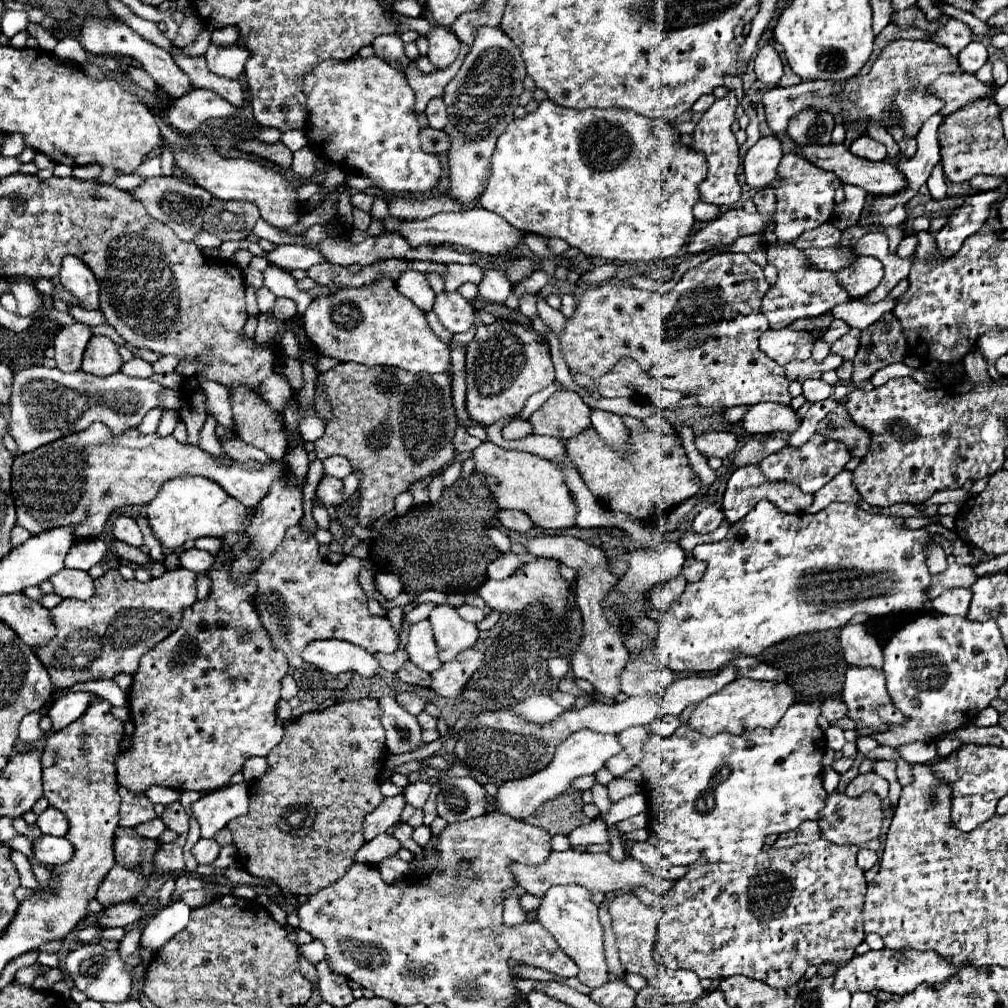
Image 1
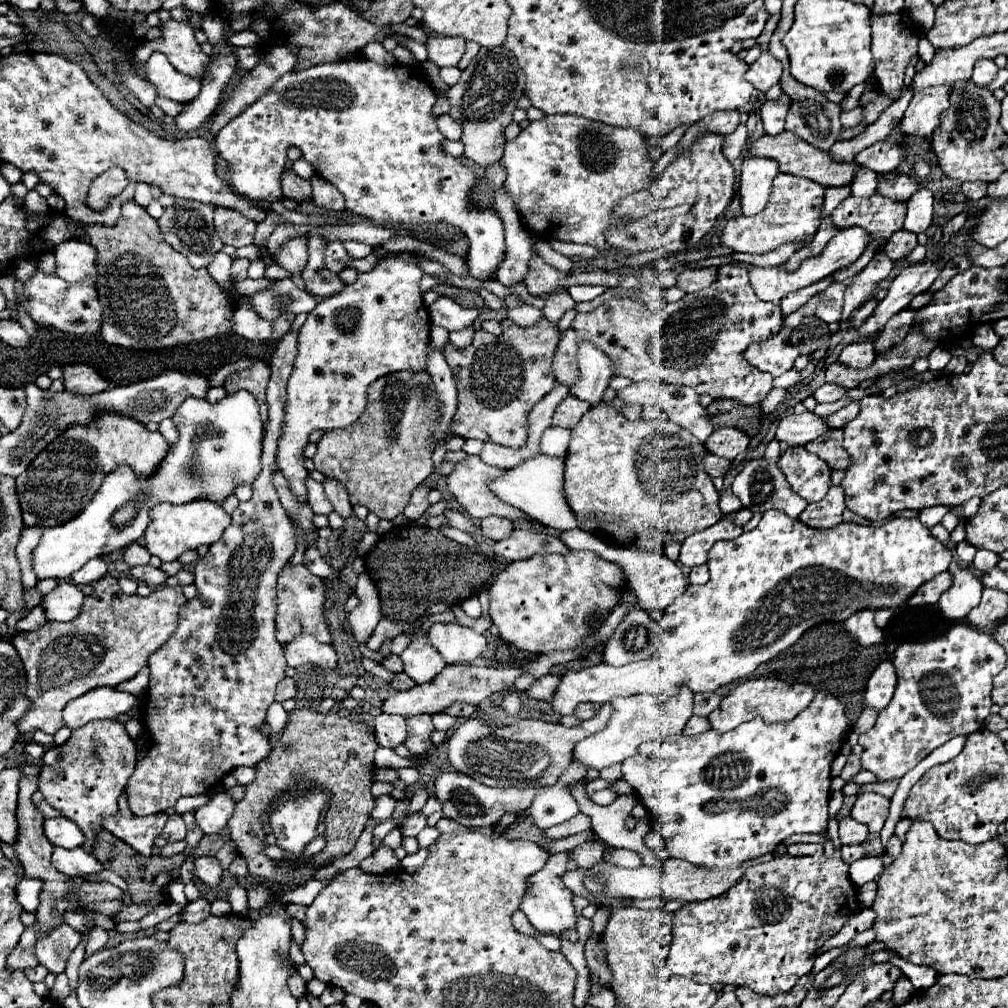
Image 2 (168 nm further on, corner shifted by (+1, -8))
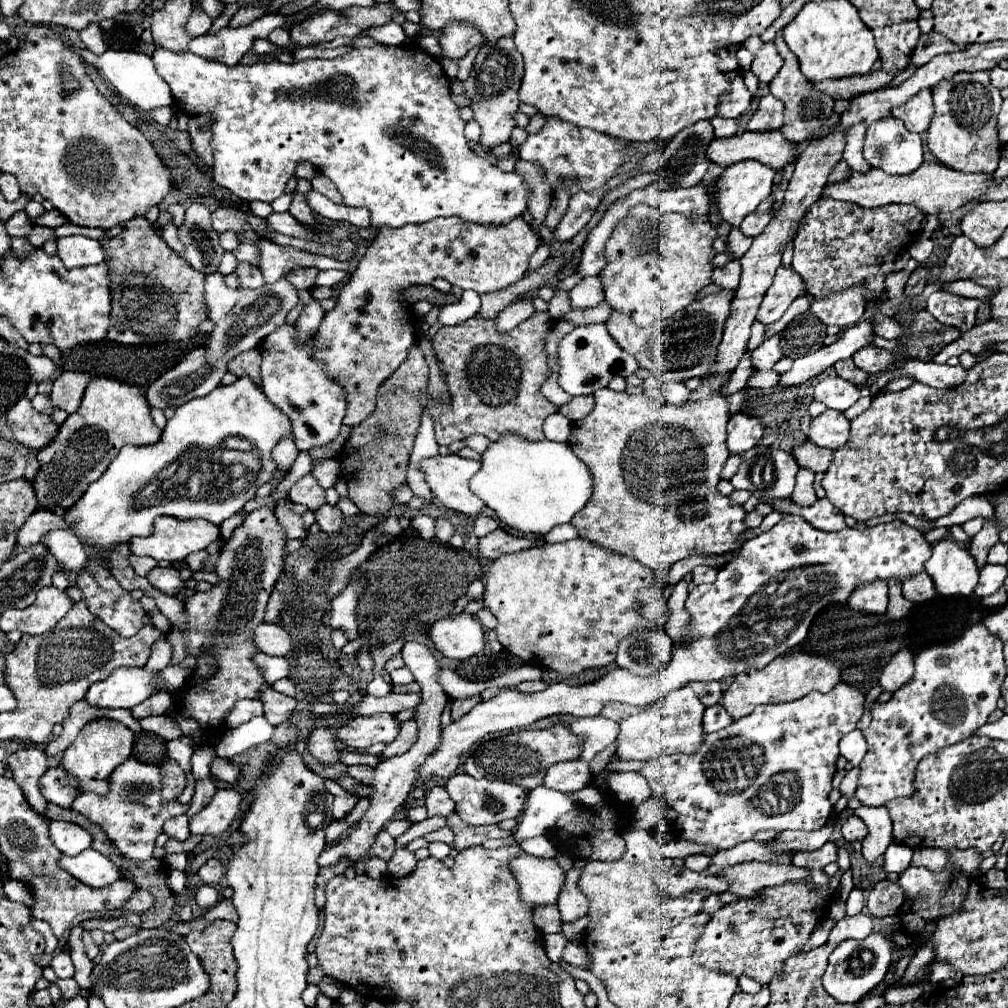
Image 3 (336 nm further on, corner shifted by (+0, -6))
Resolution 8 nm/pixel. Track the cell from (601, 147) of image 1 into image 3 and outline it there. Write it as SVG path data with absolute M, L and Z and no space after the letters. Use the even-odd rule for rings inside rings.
M549 117L545 121L545 127L529 135L527 141L521 145L521 159L525 161L537 161L545 169L547 183L553 187L559 183L563 177L577 177L575 185L571 187L571 195L577 191L593 191L597 187L603 187L615 173L617 169L627 161L629 151L623 143L615 141L613 137L593 131L593 129L581 129L571 123L563 123L559 119Z

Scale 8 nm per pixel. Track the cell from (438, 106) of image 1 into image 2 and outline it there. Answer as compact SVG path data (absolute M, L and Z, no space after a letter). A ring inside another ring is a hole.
M448 115L438 117L438 129L446 139L452 139L452 141L458 141L462 135L462 127L454 119L450 119Z

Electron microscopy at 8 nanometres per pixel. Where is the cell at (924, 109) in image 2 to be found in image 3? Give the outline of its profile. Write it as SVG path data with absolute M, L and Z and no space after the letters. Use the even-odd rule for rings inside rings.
M921 89L917 95L913 95L907 103L893 107L891 113L905 123L909 131L925 133L933 115L933 103L931 103L931 89Z

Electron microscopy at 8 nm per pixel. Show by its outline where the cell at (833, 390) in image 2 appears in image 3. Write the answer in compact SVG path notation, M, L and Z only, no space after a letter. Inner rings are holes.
M825 377L815 385L815 399L825 403L829 409L847 411L847 407L859 401L859 391L861 389L851 381L845 381L841 377Z

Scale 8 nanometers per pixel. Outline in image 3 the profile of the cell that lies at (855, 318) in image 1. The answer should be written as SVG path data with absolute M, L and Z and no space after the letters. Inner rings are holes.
M959 280L949 285L943 285L943 290L967 298L983 299L992 294L991 289L979 286L973 281Z

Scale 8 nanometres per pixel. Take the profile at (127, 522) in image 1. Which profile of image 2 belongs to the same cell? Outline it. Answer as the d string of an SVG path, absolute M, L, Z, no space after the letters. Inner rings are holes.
M132 543L128 547L124 547L124 561L128 567L134 567L134 565L146 565L150 561L150 553L144 545L138 545L138 543Z

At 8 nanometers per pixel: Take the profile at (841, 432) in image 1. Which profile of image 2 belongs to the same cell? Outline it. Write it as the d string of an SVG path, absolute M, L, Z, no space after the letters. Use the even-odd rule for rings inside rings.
M842 429L826 431L824 437L810 441L806 449L824 459L832 469L846 469L850 465L850 457L846 449L842 449Z

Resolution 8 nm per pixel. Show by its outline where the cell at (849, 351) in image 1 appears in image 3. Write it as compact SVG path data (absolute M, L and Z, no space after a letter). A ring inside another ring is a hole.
M863 347L853 355L853 361L859 369L863 369L867 375L879 375L889 369L897 361L897 357L885 349L877 347Z

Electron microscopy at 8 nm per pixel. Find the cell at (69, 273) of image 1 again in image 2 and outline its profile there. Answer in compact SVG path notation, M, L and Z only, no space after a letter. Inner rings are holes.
M64 241L56 247L56 275L66 283L96 283L96 251L86 241Z

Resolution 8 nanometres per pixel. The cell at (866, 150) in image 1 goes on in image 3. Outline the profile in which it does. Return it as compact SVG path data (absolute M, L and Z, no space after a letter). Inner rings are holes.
M885 117L883 121L875 121L865 133L865 161L871 167L879 167L889 175L907 175L915 171L923 163L923 149L921 149L921 135L907 131L901 119Z

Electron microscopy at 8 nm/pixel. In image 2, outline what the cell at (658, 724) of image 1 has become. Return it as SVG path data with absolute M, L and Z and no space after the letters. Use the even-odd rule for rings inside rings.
M690 717L690 721L686 723L682 735L696 735L696 733L704 733L708 729L710 729L710 725L708 725L706 717Z

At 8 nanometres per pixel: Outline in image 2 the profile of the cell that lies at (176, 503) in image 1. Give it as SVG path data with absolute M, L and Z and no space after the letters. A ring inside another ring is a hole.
M194 499L190 503L174 505L174 503L158 503L152 509L152 521L144 533L146 549L160 557L162 561L176 561L184 551L196 549L198 545L212 545L230 525L230 515L222 509L222 505L210 499Z

